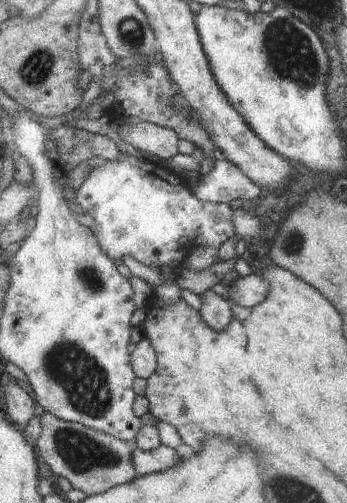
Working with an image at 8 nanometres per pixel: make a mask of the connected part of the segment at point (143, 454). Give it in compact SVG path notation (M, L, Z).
M161 445L152 451L145 451L135 446L133 456L135 470L137 470L140 477L155 474L155 472L165 472L167 468L173 468L173 466L181 464L186 452L165 445Z

